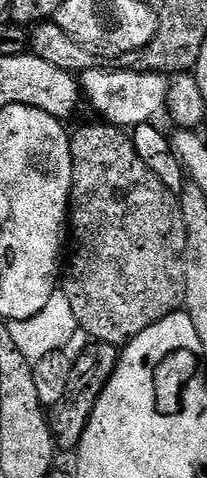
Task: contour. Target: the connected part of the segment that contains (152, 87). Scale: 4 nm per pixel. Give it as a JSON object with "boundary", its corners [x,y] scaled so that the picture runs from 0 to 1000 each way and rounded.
{"boundary":[[[425,142],[391,159],[391,184],[411,195],[415,215],[459,224],[483,253],[551,264],[560,270],[647,272],[676,259],[725,259],[744,243],[807,222],[816,167],[802,157],[725,149],[556,149],[527,144]]]}

